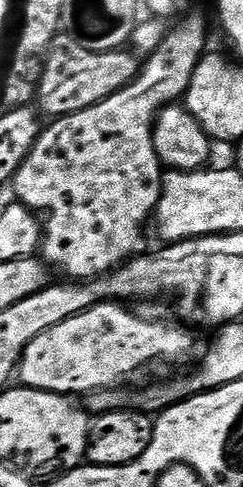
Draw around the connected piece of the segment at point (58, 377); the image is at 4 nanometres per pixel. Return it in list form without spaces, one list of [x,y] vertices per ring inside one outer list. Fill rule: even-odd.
[[[101,302],[56,324],[50,330],[40,332],[40,336],[36,336],[36,340],[32,340],[28,348],[24,348],[16,371],[17,381],[28,388],[53,394],[89,396],[99,392],[117,391],[121,382],[136,377],[145,366],[150,366],[153,362],[178,362],[181,358],[193,356],[195,331],[189,325],[178,320],[161,322],[158,318],[141,318],[130,310],[133,309],[121,302]]]

